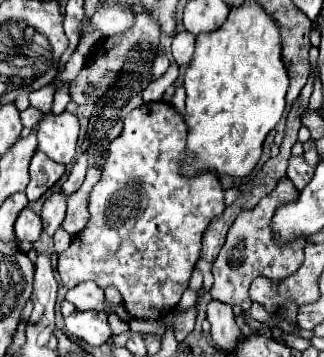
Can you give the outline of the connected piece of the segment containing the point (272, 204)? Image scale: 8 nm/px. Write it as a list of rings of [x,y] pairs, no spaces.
[[[284,177],[276,185],[276,189],[268,197],[264,197],[264,201],[260,201],[254,209],[242,211],[236,217],[236,221],[232,223],[228,231],[226,243],[220,249],[220,255],[212,267],[212,273],[214,273],[214,285],[210,289],[212,299],[218,299],[228,305],[240,305],[244,311],[248,311],[252,305],[248,297],[248,287],[256,277],[262,275],[262,277],[270,277],[272,281],[282,281],[300,267],[300,263],[304,261],[304,241],[296,241],[292,245],[278,245],[278,243],[272,243],[274,239],[270,235],[272,213],[276,211],[280,203],[292,201],[296,199],[296,195],[298,195],[296,187],[292,185],[288,177]]]

